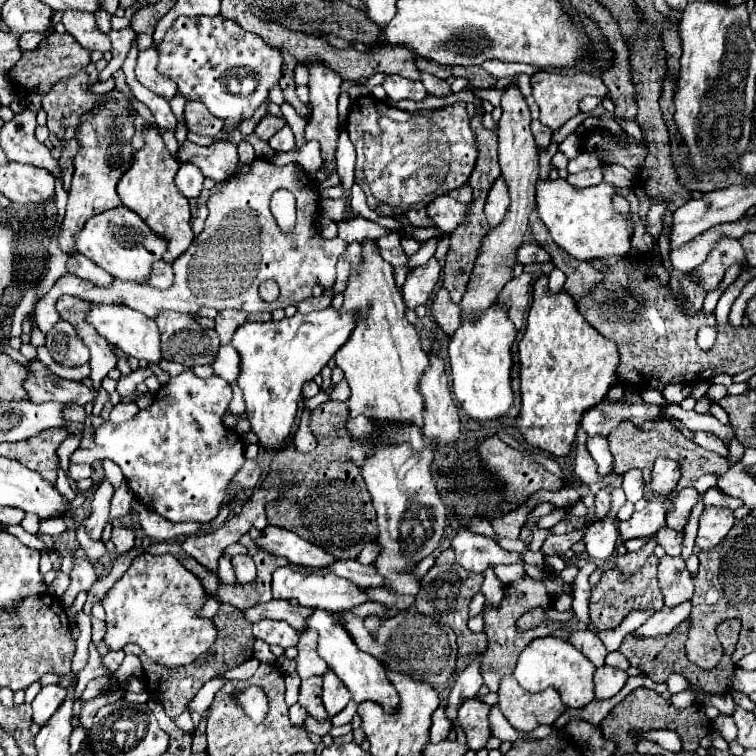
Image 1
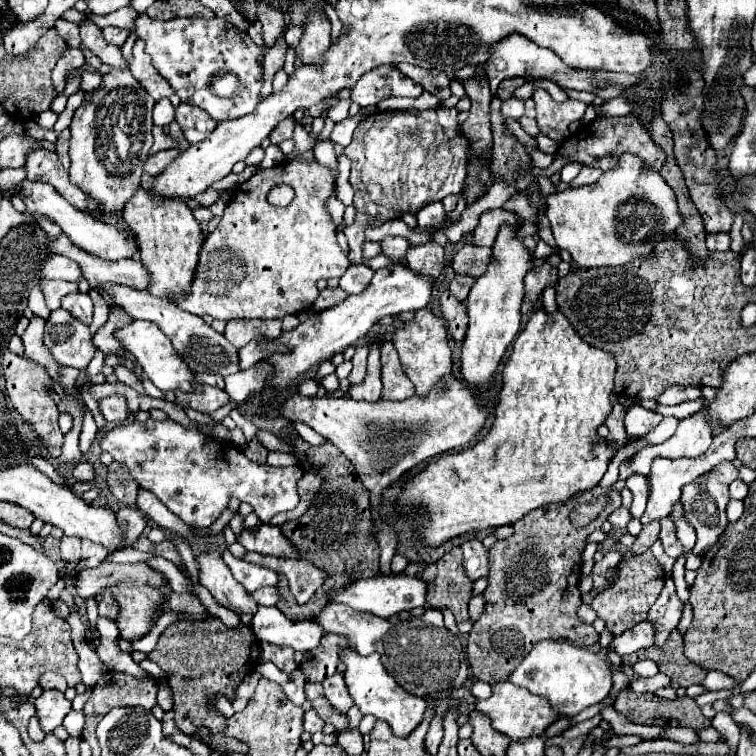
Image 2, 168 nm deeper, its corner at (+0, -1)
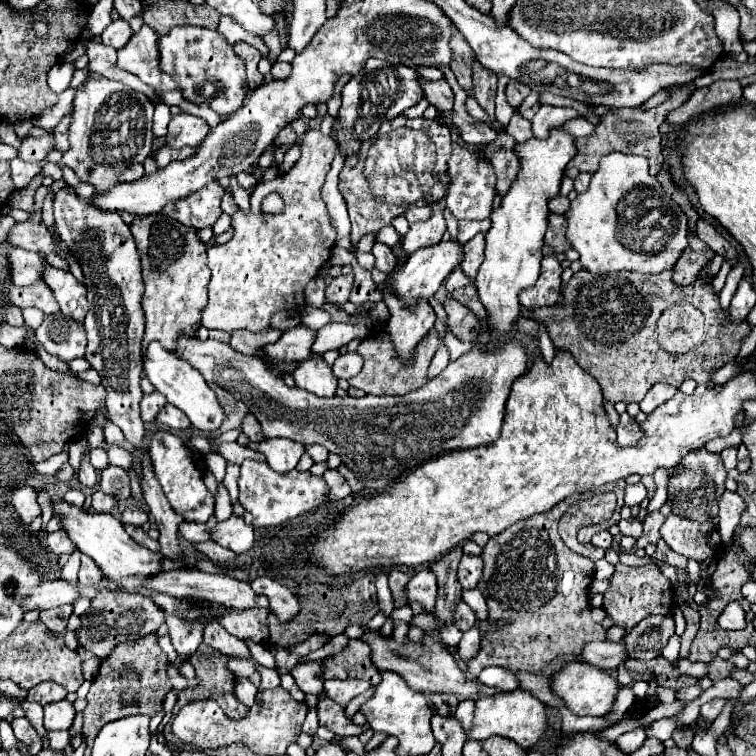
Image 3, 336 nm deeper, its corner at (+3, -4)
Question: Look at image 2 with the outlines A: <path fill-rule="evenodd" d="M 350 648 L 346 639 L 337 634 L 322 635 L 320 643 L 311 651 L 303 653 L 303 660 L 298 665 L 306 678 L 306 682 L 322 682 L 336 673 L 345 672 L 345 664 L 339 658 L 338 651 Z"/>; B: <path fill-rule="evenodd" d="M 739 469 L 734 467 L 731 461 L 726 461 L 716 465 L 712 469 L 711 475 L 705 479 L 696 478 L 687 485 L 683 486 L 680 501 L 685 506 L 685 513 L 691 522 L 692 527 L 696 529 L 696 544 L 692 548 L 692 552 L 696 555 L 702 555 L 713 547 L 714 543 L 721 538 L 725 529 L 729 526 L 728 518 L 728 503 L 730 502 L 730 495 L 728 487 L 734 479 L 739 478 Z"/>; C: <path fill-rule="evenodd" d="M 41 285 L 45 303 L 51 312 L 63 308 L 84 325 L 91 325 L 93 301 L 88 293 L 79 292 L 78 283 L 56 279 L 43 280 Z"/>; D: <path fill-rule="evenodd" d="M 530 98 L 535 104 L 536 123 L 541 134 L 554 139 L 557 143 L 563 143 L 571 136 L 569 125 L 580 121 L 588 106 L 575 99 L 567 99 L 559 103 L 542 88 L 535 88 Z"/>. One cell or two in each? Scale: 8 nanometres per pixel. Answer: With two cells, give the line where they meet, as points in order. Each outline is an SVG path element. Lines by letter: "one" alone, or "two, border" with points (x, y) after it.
A: one
B: one
C: two, border (78, 292), (67, 293), (59, 301), (60, 307)
D: one

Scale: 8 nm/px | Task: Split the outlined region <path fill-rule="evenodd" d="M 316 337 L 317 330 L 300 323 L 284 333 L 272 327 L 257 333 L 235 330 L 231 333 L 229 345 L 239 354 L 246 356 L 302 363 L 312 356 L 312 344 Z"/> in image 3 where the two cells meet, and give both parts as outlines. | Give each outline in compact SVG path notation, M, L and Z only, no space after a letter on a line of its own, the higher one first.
M300 323L291 330L286 330L274 344L267 345L262 357L279 362L299 362L312 356L312 344L317 337L317 330Z
M272 327L257 333L249 332L249 330L235 330L231 333L229 345L239 354L262 357L265 347L276 343L282 334L282 331Z

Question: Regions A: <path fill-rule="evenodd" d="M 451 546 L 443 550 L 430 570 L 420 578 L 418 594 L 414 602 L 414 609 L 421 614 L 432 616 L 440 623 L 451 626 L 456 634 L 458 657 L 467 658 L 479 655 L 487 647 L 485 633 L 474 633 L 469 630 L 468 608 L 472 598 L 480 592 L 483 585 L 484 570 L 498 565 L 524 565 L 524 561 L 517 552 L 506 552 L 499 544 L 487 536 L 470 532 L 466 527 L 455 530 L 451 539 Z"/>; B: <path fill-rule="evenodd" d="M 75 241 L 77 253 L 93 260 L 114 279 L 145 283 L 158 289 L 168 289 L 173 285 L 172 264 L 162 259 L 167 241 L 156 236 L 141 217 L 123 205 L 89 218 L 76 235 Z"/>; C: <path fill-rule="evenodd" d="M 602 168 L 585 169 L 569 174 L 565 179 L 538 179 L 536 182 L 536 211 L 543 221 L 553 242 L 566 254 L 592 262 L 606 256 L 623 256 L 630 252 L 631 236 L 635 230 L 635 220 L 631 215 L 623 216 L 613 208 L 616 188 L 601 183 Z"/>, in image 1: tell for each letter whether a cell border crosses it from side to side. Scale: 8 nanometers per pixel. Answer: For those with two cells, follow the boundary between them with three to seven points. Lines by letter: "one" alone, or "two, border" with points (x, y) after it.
A: two, border (451, 546), (455, 559), (461, 565), (466, 569), (481, 573)
B: two, border (161, 260), (158, 260), (151, 267), (145, 282)
C: two, border (566, 181), (576, 187), (587, 187), (600, 183)

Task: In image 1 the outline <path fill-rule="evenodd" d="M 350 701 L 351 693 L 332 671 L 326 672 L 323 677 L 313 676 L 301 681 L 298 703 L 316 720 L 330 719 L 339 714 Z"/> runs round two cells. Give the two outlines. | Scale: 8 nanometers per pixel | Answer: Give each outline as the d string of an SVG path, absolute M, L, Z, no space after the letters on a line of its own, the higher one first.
M332 671L323 676L322 702L330 717L339 714L351 701L351 693Z
M323 677L302 679L298 703L316 720L330 719L322 702Z

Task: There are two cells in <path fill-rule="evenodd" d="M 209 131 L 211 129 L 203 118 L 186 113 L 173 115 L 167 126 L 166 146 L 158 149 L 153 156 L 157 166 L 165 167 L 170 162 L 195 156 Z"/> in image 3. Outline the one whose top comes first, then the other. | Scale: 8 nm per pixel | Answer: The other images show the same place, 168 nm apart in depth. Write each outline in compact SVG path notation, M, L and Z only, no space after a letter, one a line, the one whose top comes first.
M186 113L173 115L167 126L166 145L173 149L199 147L209 131L211 129L203 118Z
M164 146L162 149L158 149L153 156L154 160L158 164L158 167L165 167L174 161L182 161L188 159L188 157L195 156L199 147L185 147L180 149L173 149Z

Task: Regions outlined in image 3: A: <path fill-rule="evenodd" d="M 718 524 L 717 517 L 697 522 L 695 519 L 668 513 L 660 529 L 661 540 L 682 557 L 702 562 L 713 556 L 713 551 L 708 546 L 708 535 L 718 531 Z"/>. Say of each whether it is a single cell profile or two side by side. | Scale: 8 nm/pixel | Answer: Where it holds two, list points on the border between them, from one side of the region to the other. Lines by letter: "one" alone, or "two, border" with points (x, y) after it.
A: one

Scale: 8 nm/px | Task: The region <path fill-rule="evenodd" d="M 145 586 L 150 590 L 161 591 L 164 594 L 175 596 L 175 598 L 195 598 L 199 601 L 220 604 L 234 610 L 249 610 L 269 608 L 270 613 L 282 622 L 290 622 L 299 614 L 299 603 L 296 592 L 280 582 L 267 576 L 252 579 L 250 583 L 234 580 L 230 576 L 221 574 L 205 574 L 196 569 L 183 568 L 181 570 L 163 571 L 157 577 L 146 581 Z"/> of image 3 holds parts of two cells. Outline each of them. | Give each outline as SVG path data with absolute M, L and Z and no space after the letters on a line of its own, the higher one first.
M183 568L181 570L163 571L157 577L146 581L145 586L150 590L161 591L164 594L175 596L175 598L195 598L199 601L220 604L234 610L249 610L269 608L269 600L264 595L254 592L247 582L234 580L230 576L221 574L205 574L196 569Z
M267 576L252 579L249 584L254 592L268 598L270 613L275 614L278 620L290 622L299 614L296 592L289 587Z

